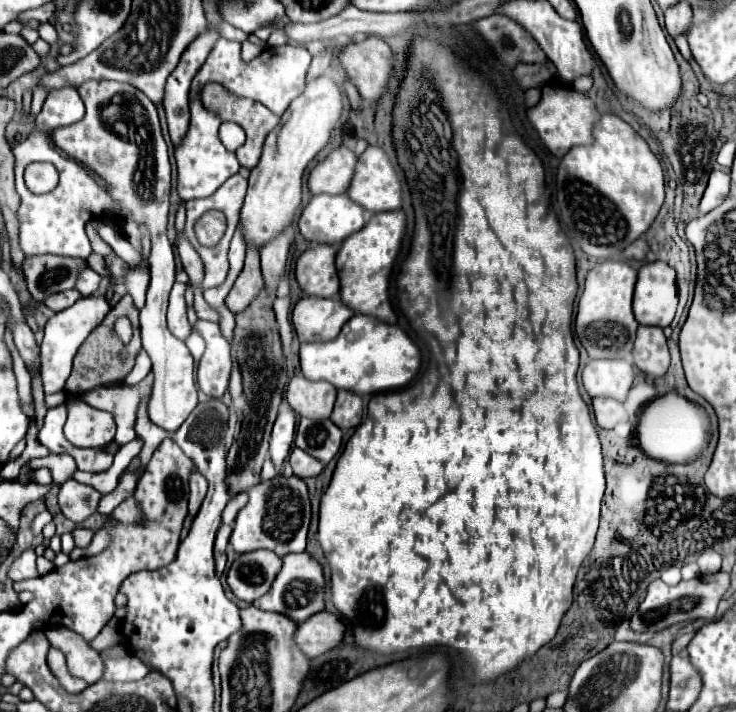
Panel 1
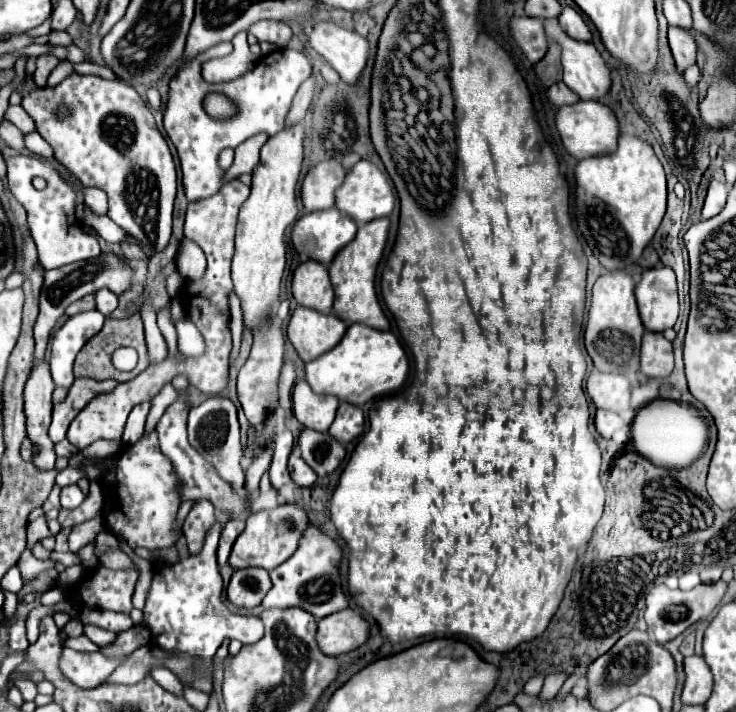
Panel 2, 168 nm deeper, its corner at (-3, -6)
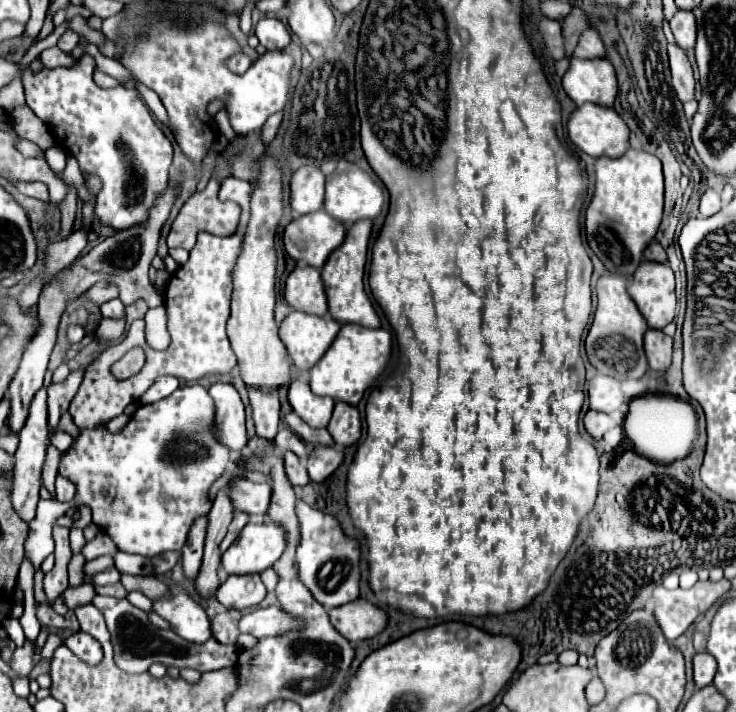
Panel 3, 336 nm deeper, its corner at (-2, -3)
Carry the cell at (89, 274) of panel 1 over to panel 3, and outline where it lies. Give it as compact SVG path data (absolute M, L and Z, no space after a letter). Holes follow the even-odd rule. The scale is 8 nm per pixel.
M111 300L111 302L107 302L107 304L101 304L101 314L103 314L103 318L125 318L125 306L123 306L123 302L121 300Z

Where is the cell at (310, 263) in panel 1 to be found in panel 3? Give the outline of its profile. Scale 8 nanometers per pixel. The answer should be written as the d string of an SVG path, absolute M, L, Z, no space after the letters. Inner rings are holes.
M297 266L285 282L285 300L291 308L325 316L327 314L327 296L321 282L321 272L311 266Z

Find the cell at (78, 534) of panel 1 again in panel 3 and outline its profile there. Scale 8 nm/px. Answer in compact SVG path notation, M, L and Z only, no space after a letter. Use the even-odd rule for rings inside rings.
M123 574L121 576L121 584L127 588L127 592L139 590L147 598L151 598L153 602L169 594L169 588L161 580L157 580L155 576L147 576L145 578L145 576L129 576L129 574Z

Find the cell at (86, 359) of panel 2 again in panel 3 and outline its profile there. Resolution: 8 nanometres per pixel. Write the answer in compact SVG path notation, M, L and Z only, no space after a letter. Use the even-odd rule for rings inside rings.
M133 348L119 362L115 362L115 366L111 368L111 372L113 372L113 376L117 380L125 380L125 378L135 376L143 368L143 364L145 364L143 350L141 348Z

